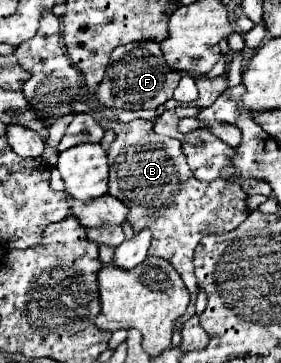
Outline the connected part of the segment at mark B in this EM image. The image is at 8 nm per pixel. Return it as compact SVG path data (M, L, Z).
M73 101L72 106L74 112L89 113L95 117L102 128L111 129L115 132L115 140L113 140L111 148L107 150L107 154L109 154L109 194L123 200L129 206L127 222L133 226L135 232L141 232L145 228L149 228L153 232L149 256L169 260L173 264L173 268L179 272L179 276L183 278L185 286L187 286L190 302L185 314L175 321L175 332L196 313L195 303L199 286L197 286L197 280L195 274L193 274L193 250L195 250L195 246L199 244L203 234L219 234L219 232L229 232L229 230L237 228L249 216L247 194L241 190L241 184L237 180L213 180L213 182L197 180L193 176L191 168L187 166L185 154L181 150L181 142L175 140L175 138L155 134L153 132L153 122L137 118L133 122L121 124L121 122L107 120L101 115L95 114L83 102Z

